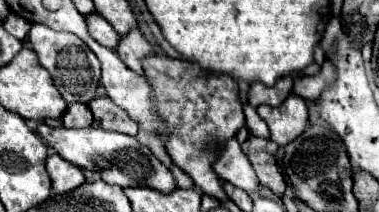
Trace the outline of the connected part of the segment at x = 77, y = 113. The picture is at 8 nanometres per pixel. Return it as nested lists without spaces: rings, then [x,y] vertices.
[[[70,104],[62,116],[62,124],[66,128],[88,128],[92,126],[92,112],[86,104]]]

